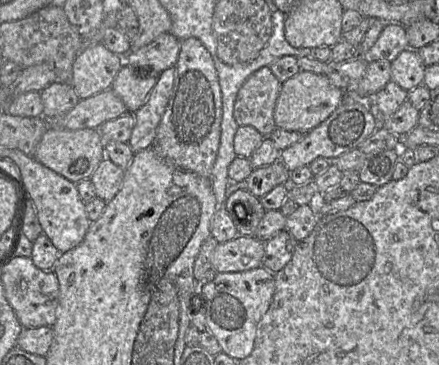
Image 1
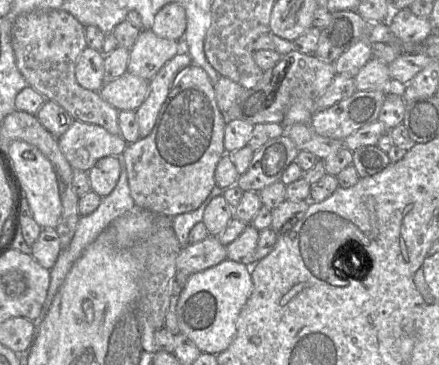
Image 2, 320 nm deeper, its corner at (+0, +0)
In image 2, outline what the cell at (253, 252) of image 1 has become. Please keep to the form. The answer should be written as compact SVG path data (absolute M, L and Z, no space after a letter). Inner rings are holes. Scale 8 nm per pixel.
M209 235L200 242L183 247L176 258L176 268L192 275L213 267L225 259L227 259L225 246L217 237Z

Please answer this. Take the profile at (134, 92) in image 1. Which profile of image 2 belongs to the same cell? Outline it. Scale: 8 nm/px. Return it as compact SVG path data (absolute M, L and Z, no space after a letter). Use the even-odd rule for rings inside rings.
M151 29L141 30L130 49L127 72L150 81L182 49L182 40L161 38Z

